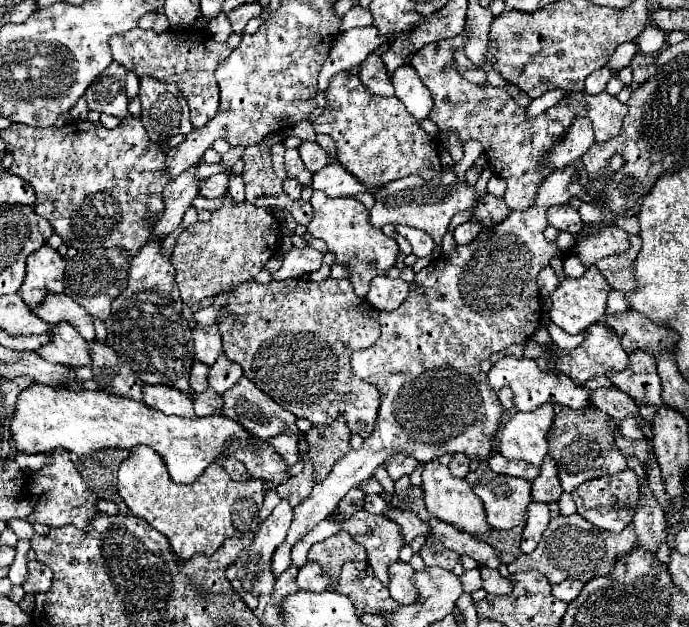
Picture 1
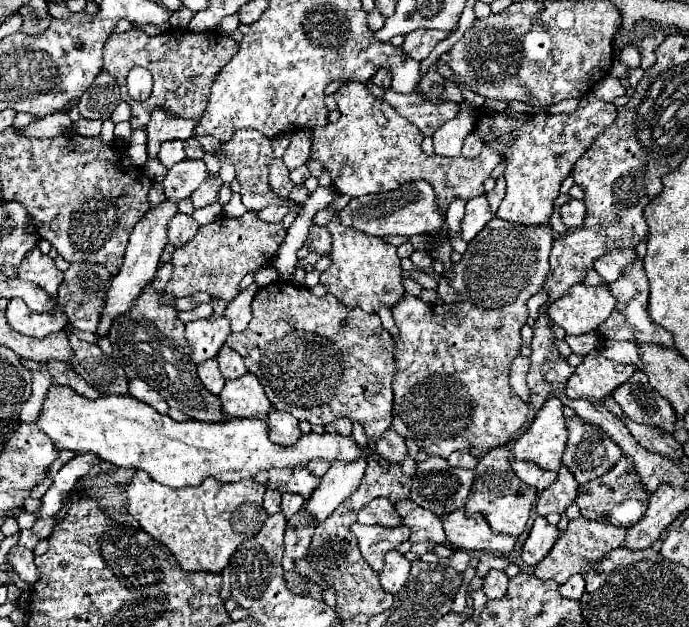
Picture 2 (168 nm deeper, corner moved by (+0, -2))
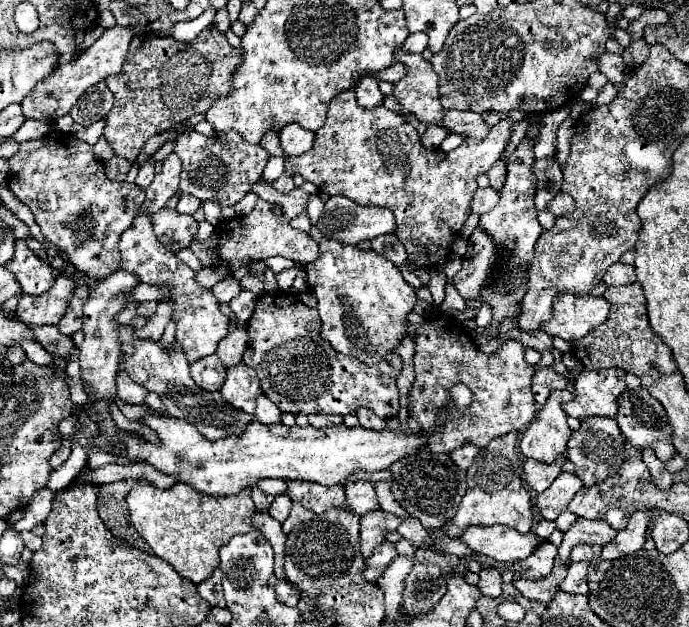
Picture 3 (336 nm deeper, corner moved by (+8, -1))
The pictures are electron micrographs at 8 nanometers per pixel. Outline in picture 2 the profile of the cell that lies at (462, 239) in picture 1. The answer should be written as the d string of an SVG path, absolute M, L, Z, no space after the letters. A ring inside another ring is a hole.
M479 196L479 198L471 198L467 202L467 208L465 208L465 218L461 222L461 238L465 242L471 242L473 236L493 218L491 210L489 210L489 204L487 204L487 198L485 196Z

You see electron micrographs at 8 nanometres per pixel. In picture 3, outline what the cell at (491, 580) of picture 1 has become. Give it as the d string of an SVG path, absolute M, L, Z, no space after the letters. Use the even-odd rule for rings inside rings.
M483 567L481 569L481 573L479 573L479 589L481 589L481 593L485 595L485 597L499 597L501 595L501 585L503 585L503 581L501 581L501 573L495 569L495 567Z

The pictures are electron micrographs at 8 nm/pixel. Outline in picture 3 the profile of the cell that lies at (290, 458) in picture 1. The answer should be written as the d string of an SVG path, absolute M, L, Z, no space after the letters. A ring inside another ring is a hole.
M259 393L257 399L257 409L255 409L255 421L259 423L281 423L281 411L275 407L275 403L271 403L271 399L267 399L263 393Z

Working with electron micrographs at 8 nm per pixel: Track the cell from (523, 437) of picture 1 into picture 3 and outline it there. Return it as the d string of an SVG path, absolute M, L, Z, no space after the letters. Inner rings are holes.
M569 391L551 393L539 415L523 433L519 447L525 457L537 459L541 463L553 463L557 455L565 453L571 429L567 425L567 415L561 409L565 403L563 395L569 395Z

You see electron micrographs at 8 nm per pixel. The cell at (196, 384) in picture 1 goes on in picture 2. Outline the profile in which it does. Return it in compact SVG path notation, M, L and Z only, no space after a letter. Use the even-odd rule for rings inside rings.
M213 358L213 360L207 360L207 362L199 364L199 366L197 366L197 372L199 372L199 378L201 378L203 386L205 386L211 394L217 396L217 394L221 392L223 384L225 384L225 380L223 380L223 376L221 376L221 372L219 372L217 360Z

